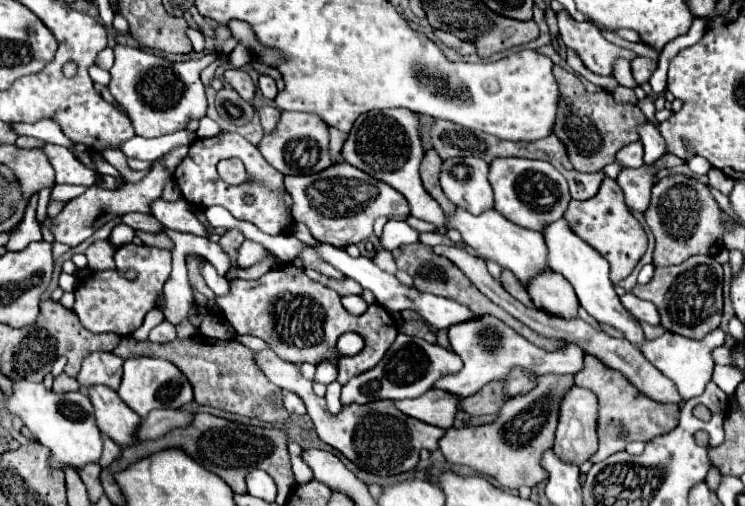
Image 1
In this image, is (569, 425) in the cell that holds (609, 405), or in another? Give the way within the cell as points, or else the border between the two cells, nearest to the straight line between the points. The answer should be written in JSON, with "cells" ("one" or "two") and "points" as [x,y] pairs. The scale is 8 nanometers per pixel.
{"cells":"two","points":[[575,386],[587,388],[587,390],[593,391],[598,396],[599,415],[597,432],[599,447],[591,460]]}

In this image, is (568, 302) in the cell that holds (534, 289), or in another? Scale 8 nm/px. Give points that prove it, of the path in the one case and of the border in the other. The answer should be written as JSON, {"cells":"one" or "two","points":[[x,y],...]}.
{"cells":"one","points":[[551,298]]}

